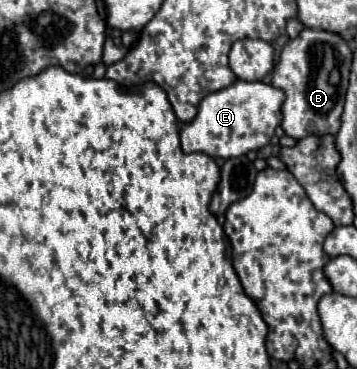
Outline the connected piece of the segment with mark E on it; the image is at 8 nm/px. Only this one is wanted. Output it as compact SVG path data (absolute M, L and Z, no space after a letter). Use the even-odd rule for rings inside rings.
M237 80L235 84L205 96L199 104L199 112L191 124L181 126L183 150L205 152L211 158L237 158L251 150L261 150L269 144L275 134L277 124L281 124L281 104L285 94L281 88L275 88L267 82L245 82Z

